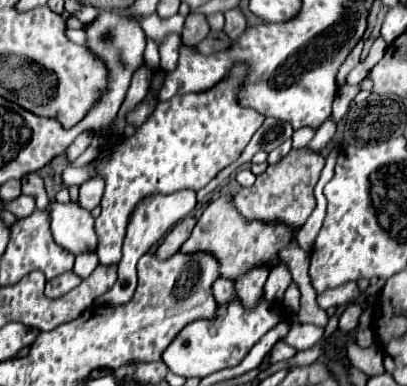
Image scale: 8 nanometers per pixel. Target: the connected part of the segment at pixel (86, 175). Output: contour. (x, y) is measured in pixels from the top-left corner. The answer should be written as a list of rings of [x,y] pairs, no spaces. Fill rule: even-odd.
[[[91,162],[85,164],[85,166],[81,166],[81,168],[73,168],[73,166],[69,166],[69,168],[63,172],[63,182],[65,182],[67,186],[73,186],[73,184],[81,186],[81,184],[87,182],[91,176],[93,176]]]

